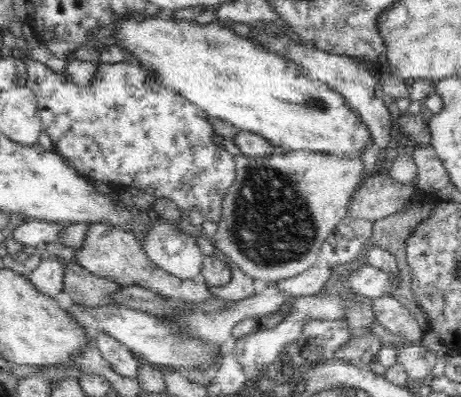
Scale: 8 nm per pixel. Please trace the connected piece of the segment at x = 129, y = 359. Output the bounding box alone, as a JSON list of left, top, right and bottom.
[95,333,139,377]

